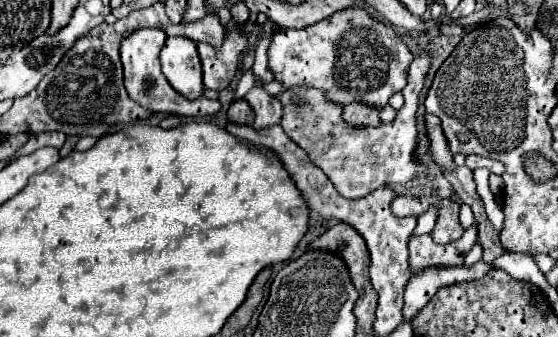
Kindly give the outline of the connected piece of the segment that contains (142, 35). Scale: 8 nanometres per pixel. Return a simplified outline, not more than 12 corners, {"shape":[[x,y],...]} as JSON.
{"shape":[[134,30],[120,44],[124,86],[150,112],[214,116],[222,104],[188,100],[164,78],[164,30]]}

